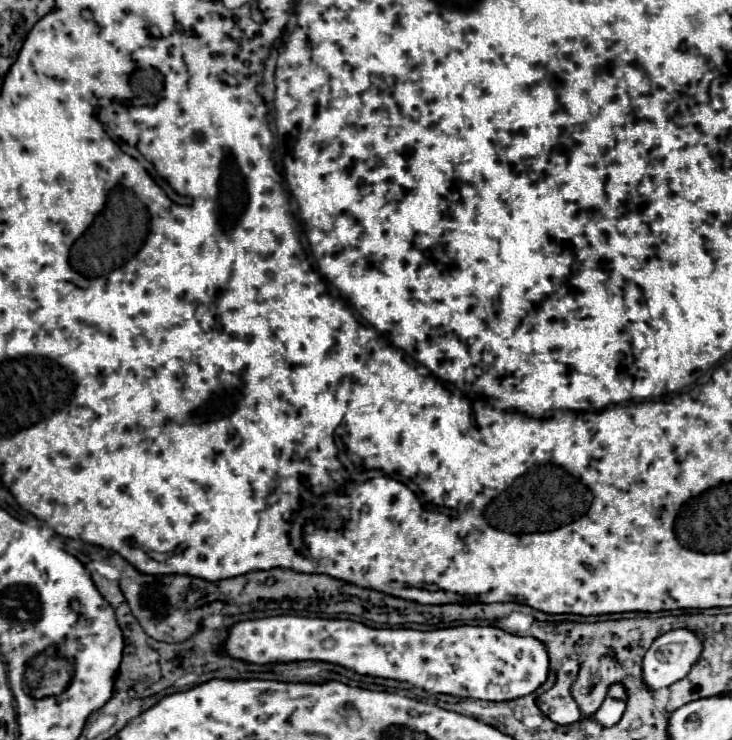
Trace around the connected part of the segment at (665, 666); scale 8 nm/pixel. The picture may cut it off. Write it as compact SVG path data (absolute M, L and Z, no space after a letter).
M672 629L660 635L646 651L642 681L652 691L670 687L688 675L696 657L700 657L700 641L696 641L688 629Z

